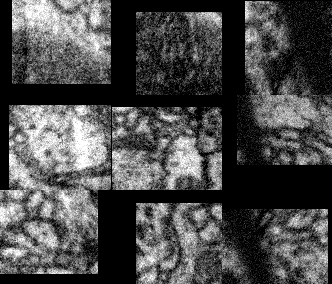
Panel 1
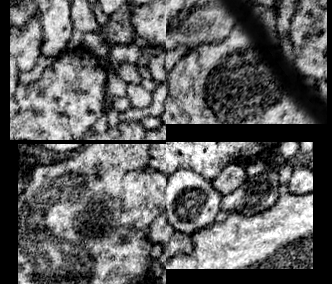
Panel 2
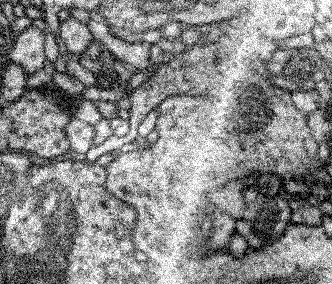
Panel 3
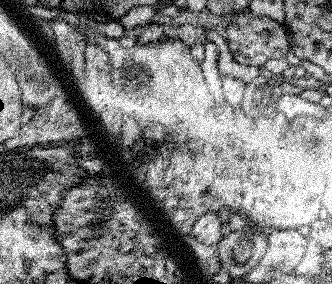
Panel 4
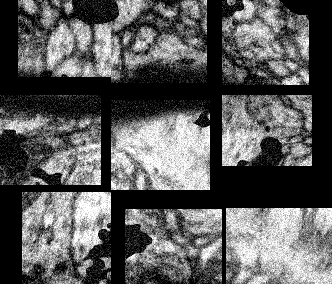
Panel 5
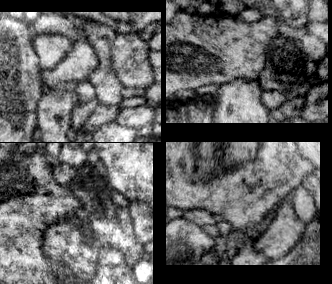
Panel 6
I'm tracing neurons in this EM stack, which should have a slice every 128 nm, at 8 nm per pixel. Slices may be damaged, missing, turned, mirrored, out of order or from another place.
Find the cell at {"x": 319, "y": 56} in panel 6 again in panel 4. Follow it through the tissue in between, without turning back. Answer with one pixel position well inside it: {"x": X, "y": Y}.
{"x": 278, "y": 66}

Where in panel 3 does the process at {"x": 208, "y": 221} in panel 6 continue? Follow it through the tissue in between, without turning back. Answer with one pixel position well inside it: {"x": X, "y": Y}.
{"x": 231, "y": 200}

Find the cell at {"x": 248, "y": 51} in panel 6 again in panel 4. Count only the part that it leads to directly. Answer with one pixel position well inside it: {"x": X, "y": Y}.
{"x": 149, "y": 74}

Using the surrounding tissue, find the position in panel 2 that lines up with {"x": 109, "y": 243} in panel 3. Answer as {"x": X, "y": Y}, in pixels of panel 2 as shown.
{"x": 138, "y": 226}

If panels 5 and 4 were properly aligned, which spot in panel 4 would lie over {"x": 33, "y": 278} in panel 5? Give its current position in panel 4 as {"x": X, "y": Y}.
{"x": 26, "y": 281}

